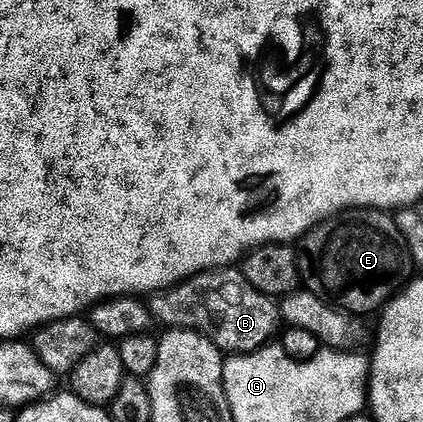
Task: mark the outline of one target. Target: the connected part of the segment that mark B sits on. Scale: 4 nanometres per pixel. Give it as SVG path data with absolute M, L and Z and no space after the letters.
M217 268L195 274L191 280L171 287L167 292L157 293L151 299L150 309L157 323L165 322L168 328L197 330L228 356L253 354L269 345L282 326L279 305L255 290L236 268Z

